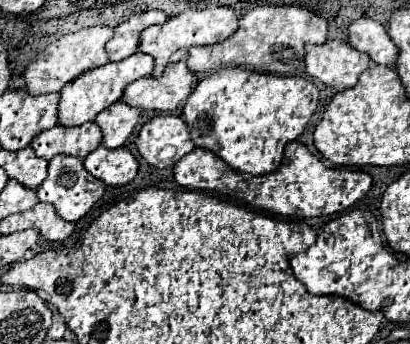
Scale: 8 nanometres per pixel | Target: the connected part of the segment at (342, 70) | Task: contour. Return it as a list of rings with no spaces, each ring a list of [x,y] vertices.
[[[332,39],[322,45],[306,45],[306,73],[338,91],[354,87],[370,57],[344,41]]]

